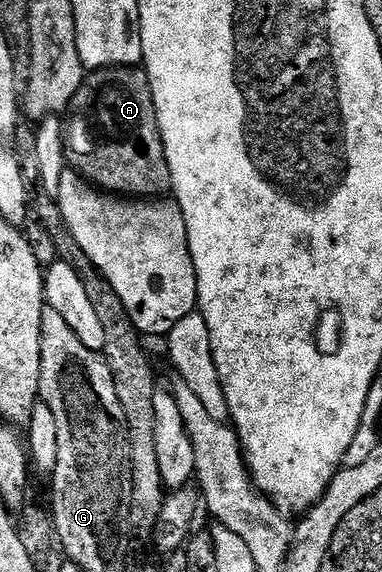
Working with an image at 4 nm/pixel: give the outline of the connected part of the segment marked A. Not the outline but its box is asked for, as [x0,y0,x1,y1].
[64,66,171,197]

